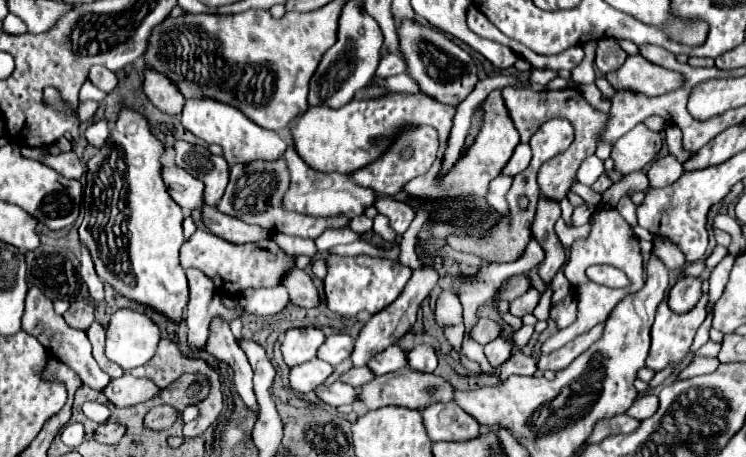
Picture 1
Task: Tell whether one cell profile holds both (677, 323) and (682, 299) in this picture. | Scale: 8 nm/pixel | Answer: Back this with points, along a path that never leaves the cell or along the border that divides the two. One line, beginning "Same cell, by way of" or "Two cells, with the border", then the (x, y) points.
Two cells, with the border (665, 300), (667, 306), (673, 312), (686, 314), (697, 305), (702, 294)

